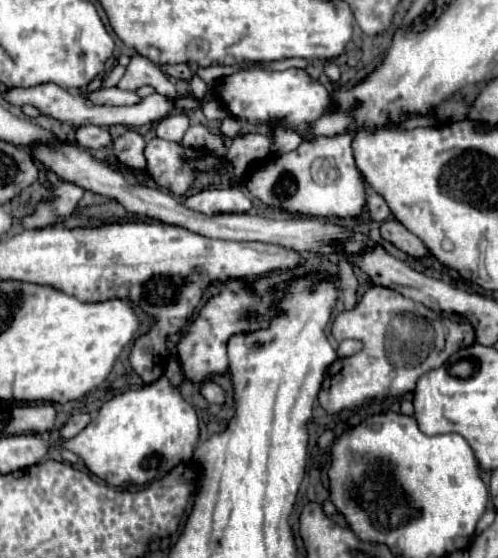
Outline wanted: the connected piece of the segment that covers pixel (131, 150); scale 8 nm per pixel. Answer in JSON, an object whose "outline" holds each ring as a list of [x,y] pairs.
{"outline":[[[126,130],[122,136],[118,136],[112,146],[110,146],[110,152],[112,156],[118,158],[118,162],[122,166],[134,166],[134,168],[142,168],[146,166],[146,160],[144,160],[144,136],[134,132],[134,130]]]}

